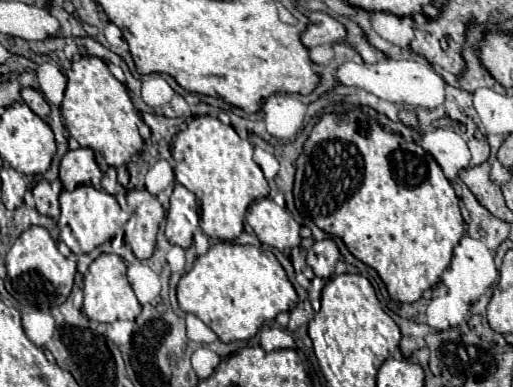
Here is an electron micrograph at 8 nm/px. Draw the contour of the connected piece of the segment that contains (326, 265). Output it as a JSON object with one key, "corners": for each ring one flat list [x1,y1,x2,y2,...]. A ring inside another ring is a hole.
{"corners":[[327,237,323,241,313,243,313,247,307,253,307,263,311,265,311,269,317,277,328,279,331,277,339,257,341,257,341,253,339,253,337,245]]}

